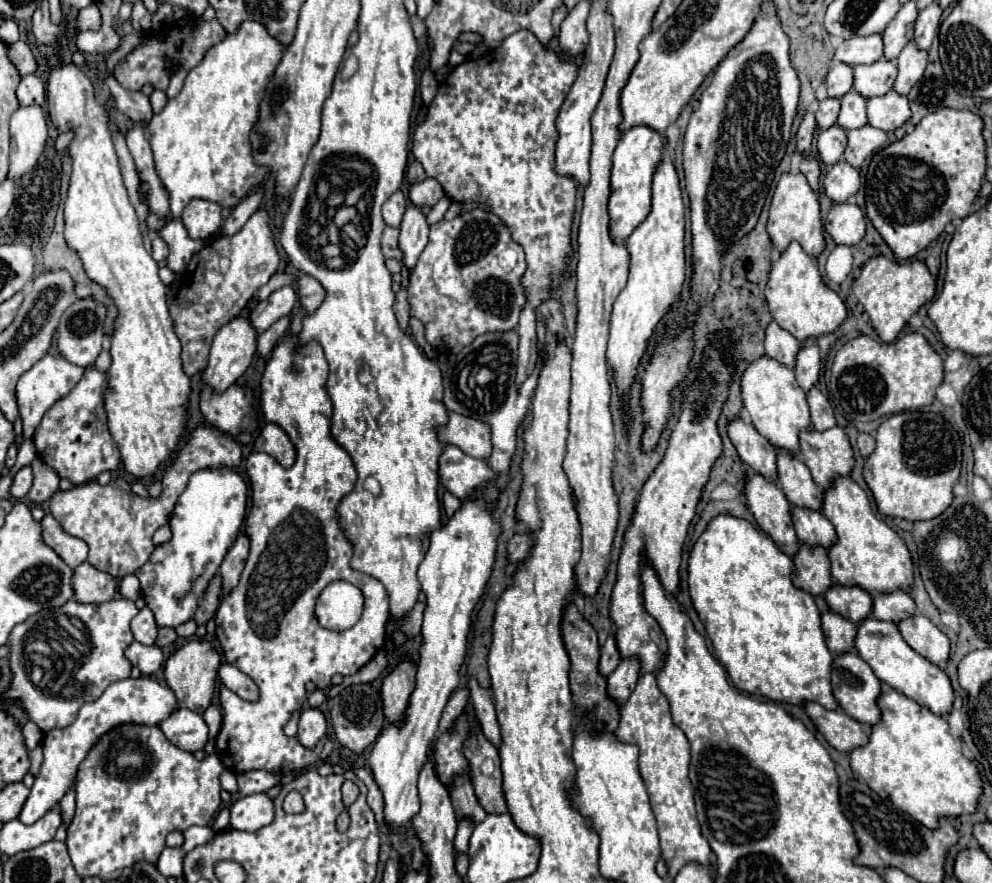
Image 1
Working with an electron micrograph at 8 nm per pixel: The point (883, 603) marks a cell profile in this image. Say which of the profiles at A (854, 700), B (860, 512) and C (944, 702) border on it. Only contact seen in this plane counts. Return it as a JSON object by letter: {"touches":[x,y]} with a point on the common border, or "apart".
{"A":"apart","B":{"touches":[890,592]},"C":{"touches":[882,620]}}

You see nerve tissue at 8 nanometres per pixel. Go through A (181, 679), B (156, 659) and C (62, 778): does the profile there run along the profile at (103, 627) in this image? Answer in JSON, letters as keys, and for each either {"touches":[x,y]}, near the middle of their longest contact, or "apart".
{"A":"apart","B":{"touches":[126,656]},"C":{"touches":[87,703]}}

